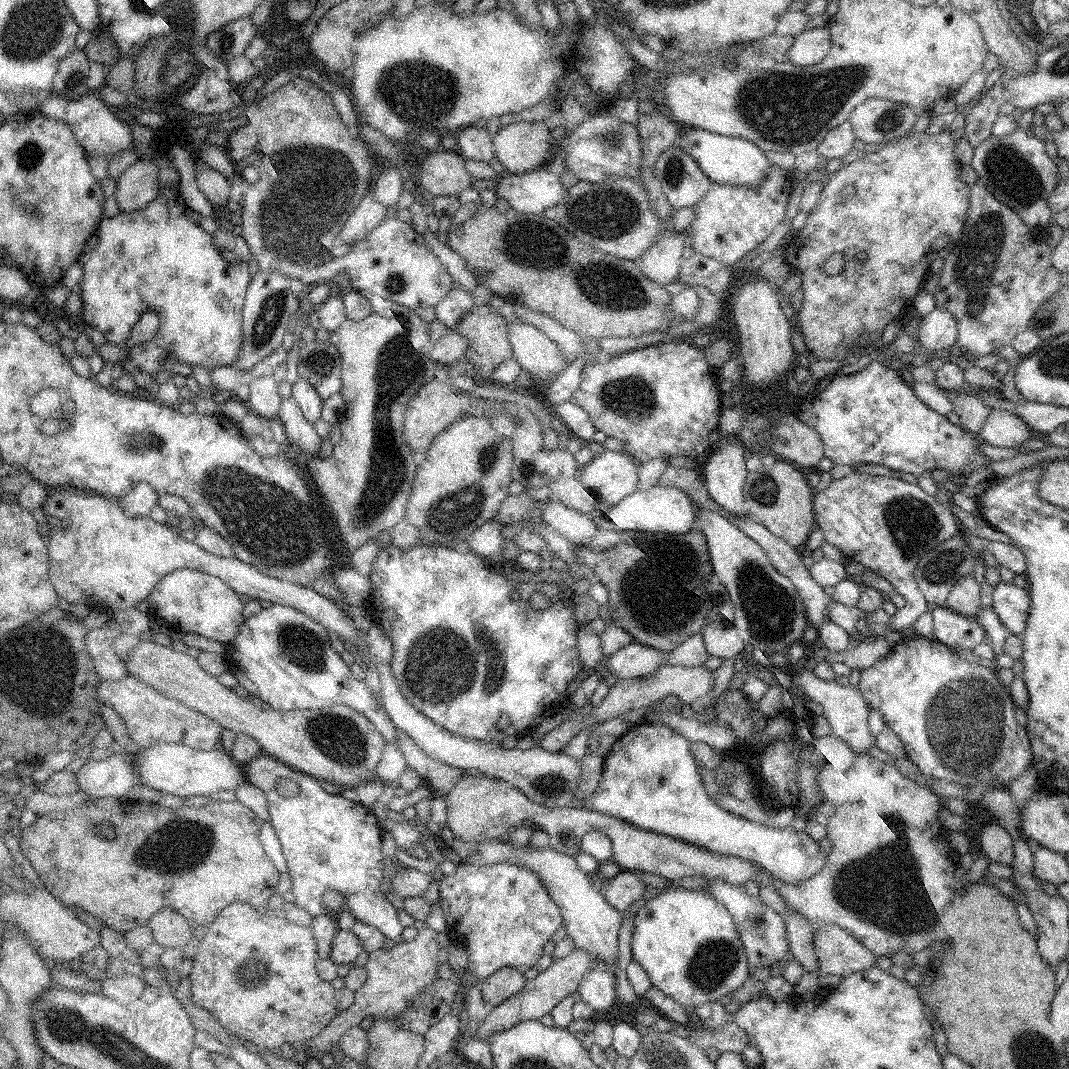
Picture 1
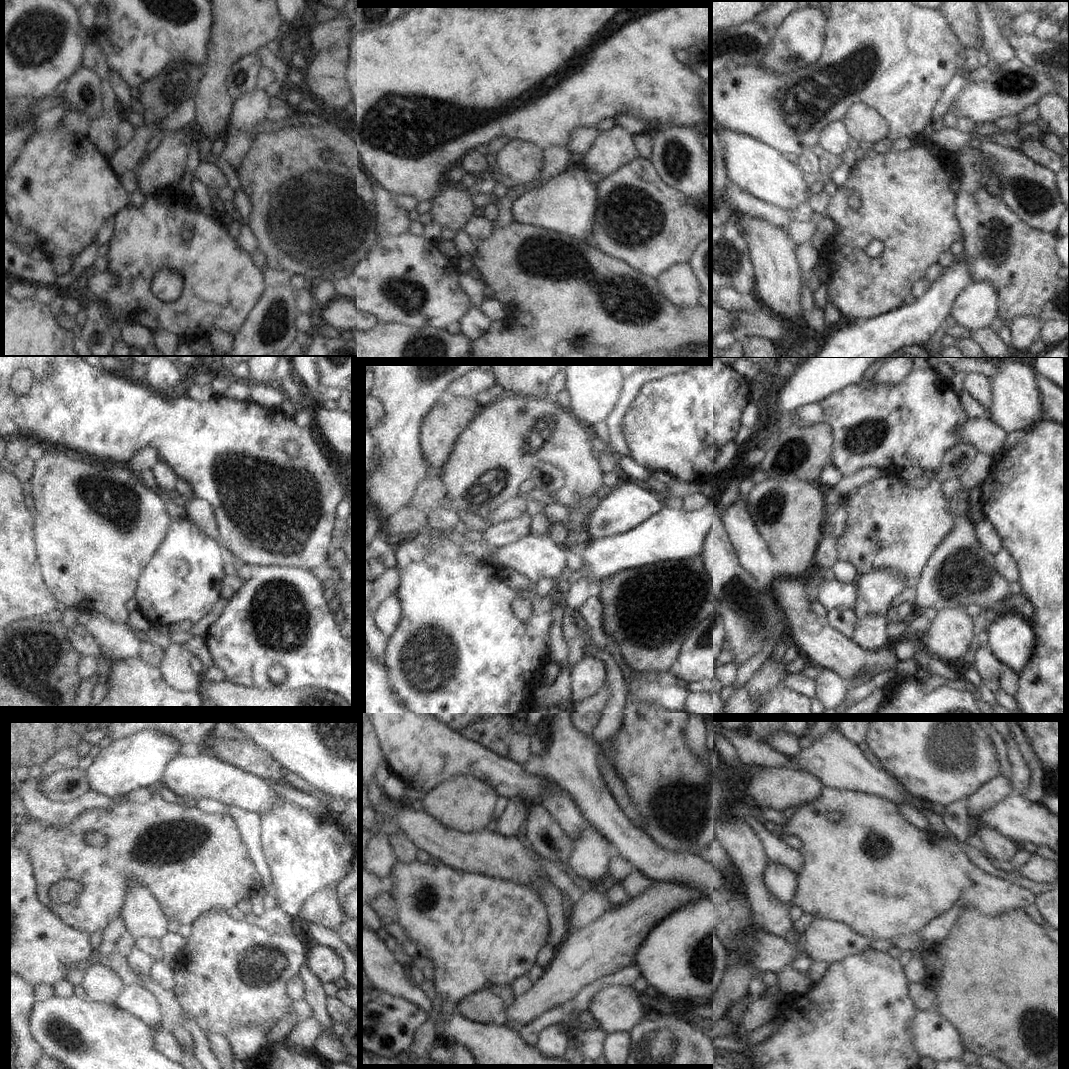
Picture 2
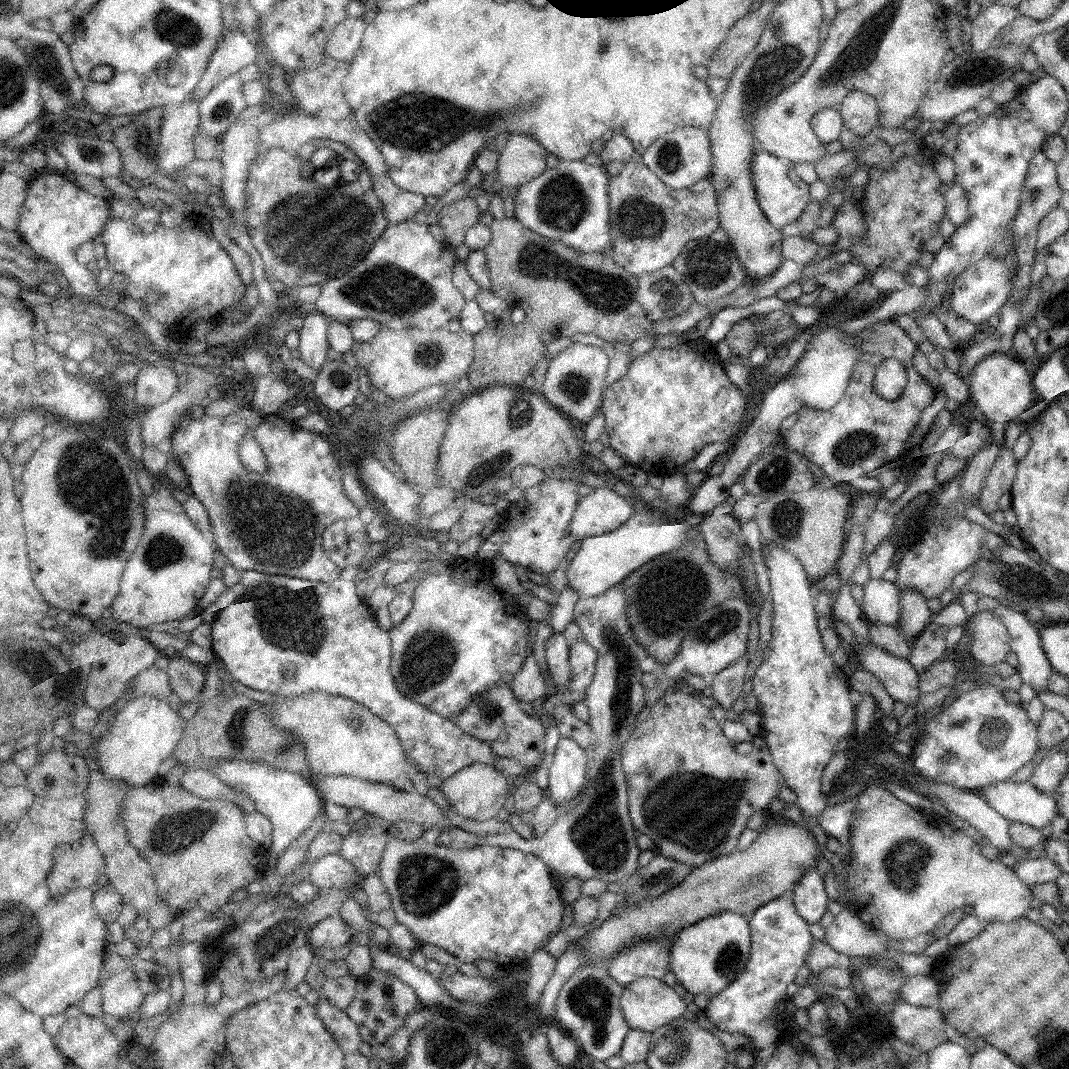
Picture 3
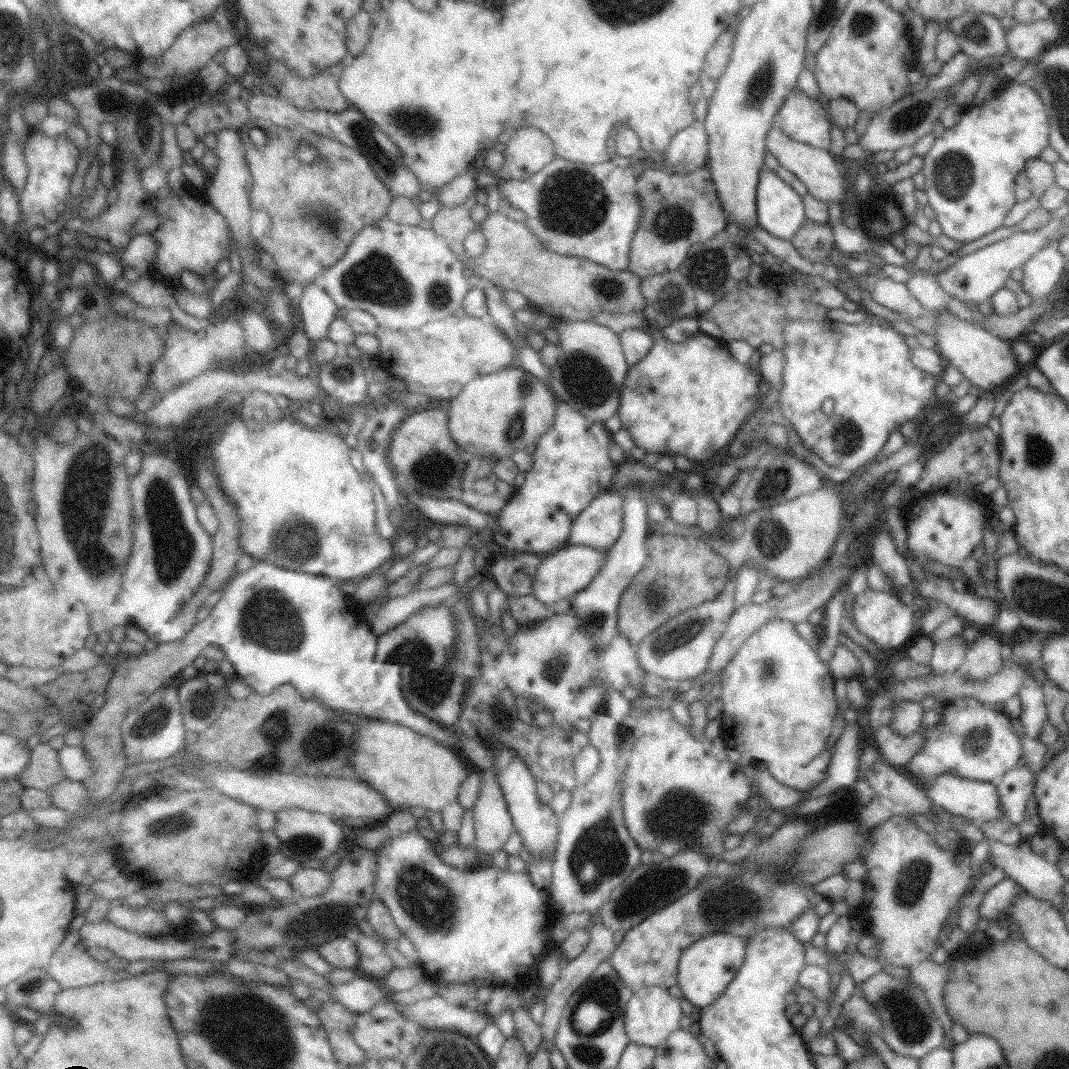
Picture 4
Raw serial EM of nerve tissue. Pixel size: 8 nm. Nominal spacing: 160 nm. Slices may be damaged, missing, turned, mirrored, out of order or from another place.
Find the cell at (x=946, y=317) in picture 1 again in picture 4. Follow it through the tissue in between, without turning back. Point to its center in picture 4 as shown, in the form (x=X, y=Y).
(x=976, y=276)

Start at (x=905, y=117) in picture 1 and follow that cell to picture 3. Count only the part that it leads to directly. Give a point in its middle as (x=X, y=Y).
(x=859, y=113)

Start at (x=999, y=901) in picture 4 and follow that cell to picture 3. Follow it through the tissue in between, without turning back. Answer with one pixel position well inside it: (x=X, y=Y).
(x=1032, y=871)

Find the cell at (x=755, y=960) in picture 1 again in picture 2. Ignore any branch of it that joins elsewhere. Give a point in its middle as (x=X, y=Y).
(x=573, y=760)

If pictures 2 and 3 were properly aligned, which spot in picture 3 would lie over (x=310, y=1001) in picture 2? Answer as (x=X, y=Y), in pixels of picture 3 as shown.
(x=316, y=979)

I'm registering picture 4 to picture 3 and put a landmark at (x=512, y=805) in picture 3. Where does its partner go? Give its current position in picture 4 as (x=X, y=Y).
(x=525, y=822)

